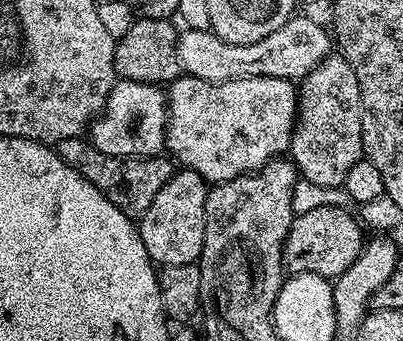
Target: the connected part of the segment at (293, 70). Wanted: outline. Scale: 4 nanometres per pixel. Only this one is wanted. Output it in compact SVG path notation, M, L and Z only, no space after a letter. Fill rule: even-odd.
M294 16L283 24L271 36L263 36L263 40L255 40L255 44L227 44L218 34L212 30L190 30L182 29L177 36L177 63L181 65L182 71L188 77L201 78L205 82L234 82L240 78L287 78L300 80L309 74L311 68L315 67L330 53L329 38L331 34L328 29L315 24L311 19L304 16Z

